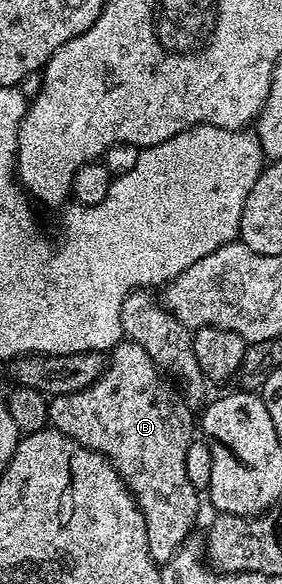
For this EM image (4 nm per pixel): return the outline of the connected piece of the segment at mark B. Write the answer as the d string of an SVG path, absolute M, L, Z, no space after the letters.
M127 338L123 339L122 343L110 349L106 367L102 369L96 382L92 382L92 386L76 394L55 396L49 401L48 420L53 427L77 444L99 452L110 461L134 496L140 514L144 516L148 554L159 566L170 560L172 554L176 554L176 550L180 550L182 543L195 531L194 523L198 520L200 492L192 486L192 482L188 482L188 474L184 471L184 457L188 454L188 446L196 438L196 416L183 399L182 392L164 379L163 373L153 364L144 347Z

